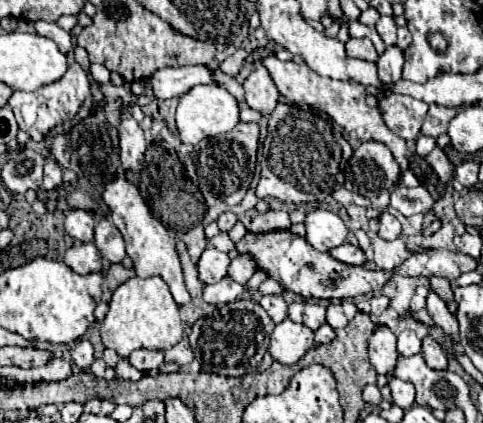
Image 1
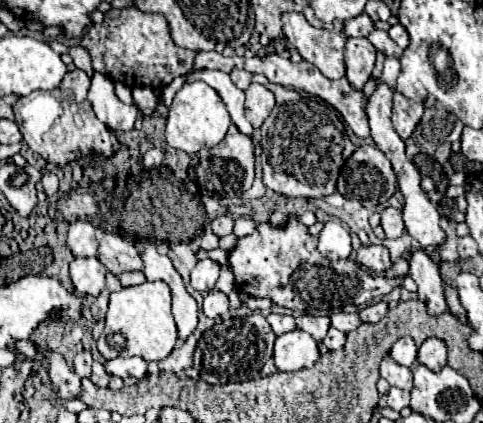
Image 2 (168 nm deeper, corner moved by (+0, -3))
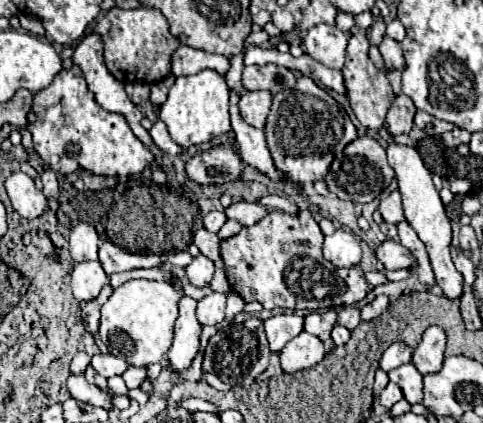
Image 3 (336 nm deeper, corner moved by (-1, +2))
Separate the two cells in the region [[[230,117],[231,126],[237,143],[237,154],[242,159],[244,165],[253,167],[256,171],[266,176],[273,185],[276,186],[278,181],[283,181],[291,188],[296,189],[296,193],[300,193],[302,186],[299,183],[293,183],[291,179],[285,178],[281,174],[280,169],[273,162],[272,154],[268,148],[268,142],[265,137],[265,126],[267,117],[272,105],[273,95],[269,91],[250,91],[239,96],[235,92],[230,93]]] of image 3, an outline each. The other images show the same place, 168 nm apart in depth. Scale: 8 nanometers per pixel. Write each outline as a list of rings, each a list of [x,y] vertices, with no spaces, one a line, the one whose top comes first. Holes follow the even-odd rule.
[[[250,91],[240,96],[238,108],[242,120],[251,127],[265,130],[273,95],[269,91]]]
[[[231,92],[229,98],[231,126],[237,143],[237,154],[239,154],[243,164],[253,167],[256,171],[266,176],[273,182],[274,186],[278,181],[283,181],[291,188],[296,189],[296,193],[300,193],[302,186],[299,183],[293,183],[291,179],[285,178],[284,174],[281,174],[280,169],[274,164],[265,137],[265,130],[251,127],[251,125],[242,120],[238,108],[239,94]]]

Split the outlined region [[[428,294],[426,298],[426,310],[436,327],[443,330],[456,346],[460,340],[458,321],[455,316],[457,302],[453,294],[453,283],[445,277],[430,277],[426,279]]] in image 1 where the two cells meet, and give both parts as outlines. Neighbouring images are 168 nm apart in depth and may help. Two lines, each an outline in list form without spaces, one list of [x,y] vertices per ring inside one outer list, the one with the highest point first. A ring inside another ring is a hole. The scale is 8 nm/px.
[[[430,277],[426,279],[426,283],[431,290],[435,291],[435,293],[443,299],[443,301],[446,301],[449,312],[455,315],[457,311],[457,302],[453,294],[453,283],[448,281],[445,277]]]
[[[430,287],[426,298],[426,310],[436,327],[443,330],[444,335],[449,337],[452,343],[457,346],[460,340],[457,318],[449,312],[446,301],[443,301]]]

